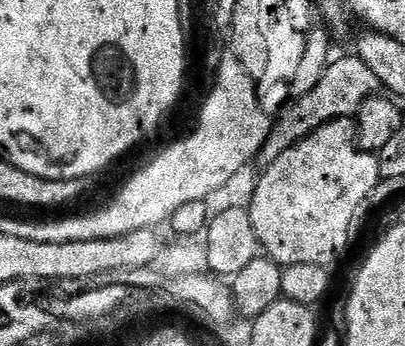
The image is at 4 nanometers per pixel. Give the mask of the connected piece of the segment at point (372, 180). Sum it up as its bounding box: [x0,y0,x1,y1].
[248,118,383,268]

